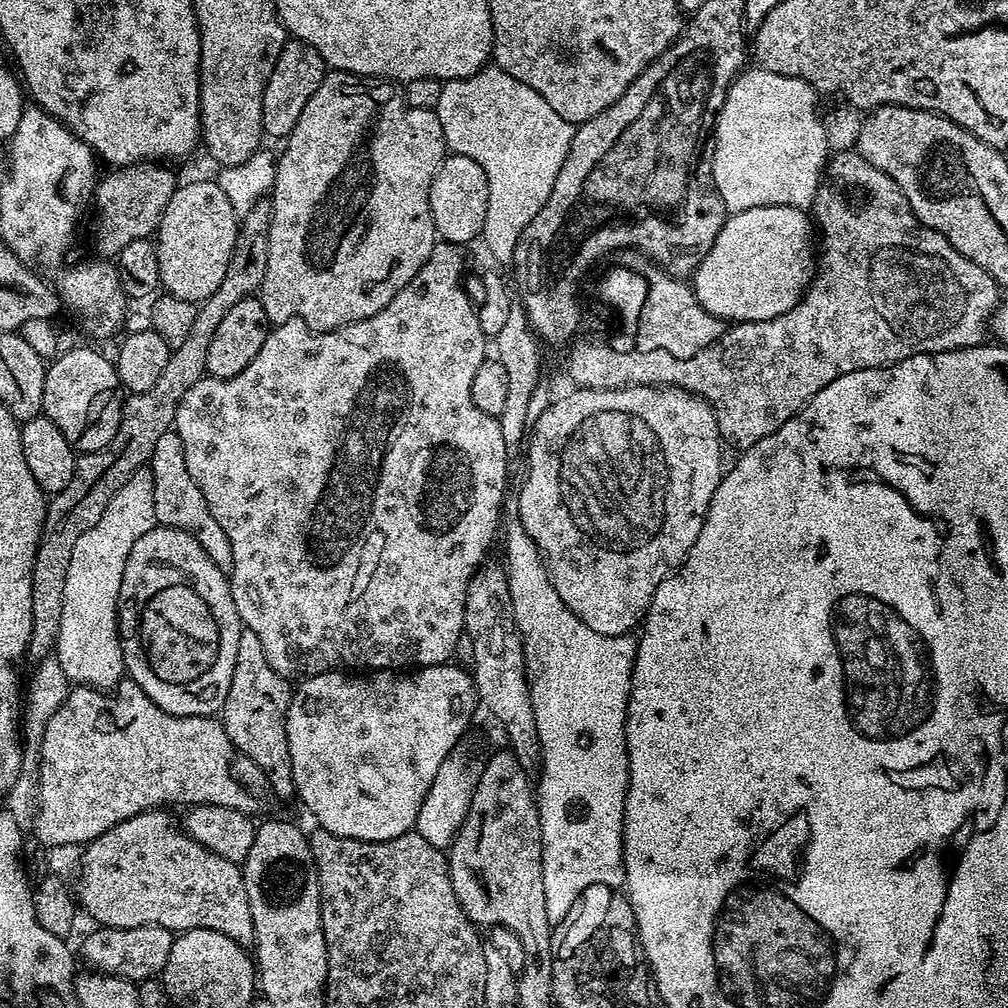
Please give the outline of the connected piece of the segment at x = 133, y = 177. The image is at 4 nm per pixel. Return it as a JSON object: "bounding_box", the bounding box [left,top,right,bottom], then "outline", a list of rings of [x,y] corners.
{"bounding_box":[96,162,178,258],"outline":[[[156,162],[142,164],[130,164],[117,167],[109,176],[101,175],[96,188],[96,248],[101,257],[116,258],[130,242],[149,239],[160,226],[160,219],[166,210],[166,202],[175,194],[178,187],[178,179],[171,172],[171,167],[161,166]]]}

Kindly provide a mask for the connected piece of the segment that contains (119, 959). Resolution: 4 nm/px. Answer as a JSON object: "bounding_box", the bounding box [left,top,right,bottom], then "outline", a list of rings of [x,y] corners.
{"bounding_box":[84,924,174,982],"outline":[[[157,924],[138,926],[137,928],[95,929],[84,940],[84,960],[89,969],[109,976],[122,976],[126,980],[139,982],[159,977],[166,966],[166,958],[170,958],[170,946],[174,933],[169,928]]]}

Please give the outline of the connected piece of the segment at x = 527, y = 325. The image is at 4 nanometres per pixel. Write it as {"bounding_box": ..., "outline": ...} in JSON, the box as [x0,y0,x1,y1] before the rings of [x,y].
{"bounding_box":[494,303,541,454],"outline":[[[513,303],[510,314],[506,317],[506,323],[494,337],[494,344],[496,344],[495,359],[500,360],[502,366],[506,366],[506,403],[502,406],[502,414],[498,419],[502,426],[502,439],[506,442],[506,450],[510,454],[516,454],[519,448],[521,451],[525,443],[526,433],[530,428],[528,411],[532,408],[532,395],[540,384],[539,346],[541,345],[532,331],[532,324],[528,321],[527,314],[524,313],[523,304]]]}

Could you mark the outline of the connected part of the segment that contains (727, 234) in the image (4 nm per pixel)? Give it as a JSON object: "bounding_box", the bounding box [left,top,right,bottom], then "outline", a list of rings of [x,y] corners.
{"bounding_box":[690,206,814,322],"outline":[[[762,206],[729,215],[714,242],[690,277],[696,300],[710,314],[725,322],[769,320],[786,314],[804,296],[814,275],[814,224],[803,208]]]}

